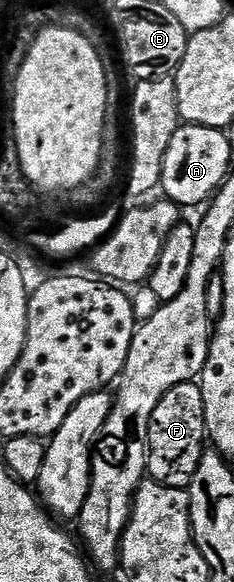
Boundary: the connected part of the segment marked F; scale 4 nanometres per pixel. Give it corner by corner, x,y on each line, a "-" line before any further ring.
197,381
176,384
176,388
164,392
164,400
160,400
160,404
156,404
156,412
152,412
146,445
148,447
146,473
153,481
177,490
186,490
192,484
192,476
196,476
196,468
200,468
200,460
208,446
204,420
204,396
201,385

